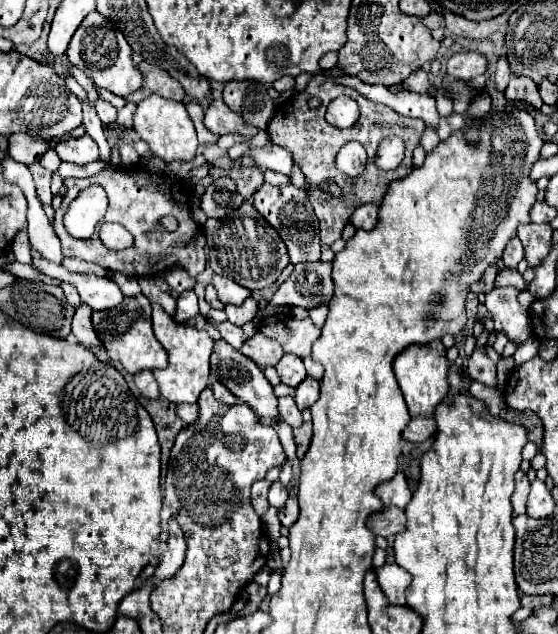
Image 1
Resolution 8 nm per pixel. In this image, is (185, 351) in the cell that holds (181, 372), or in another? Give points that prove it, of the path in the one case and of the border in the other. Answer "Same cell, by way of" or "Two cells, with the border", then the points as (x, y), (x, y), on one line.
Same cell, by way of (181, 362)

